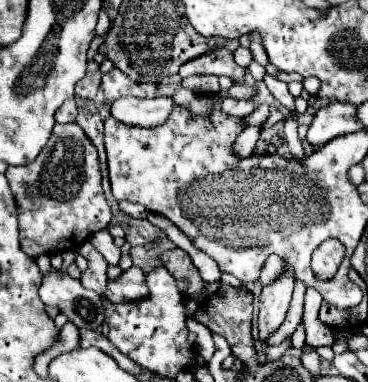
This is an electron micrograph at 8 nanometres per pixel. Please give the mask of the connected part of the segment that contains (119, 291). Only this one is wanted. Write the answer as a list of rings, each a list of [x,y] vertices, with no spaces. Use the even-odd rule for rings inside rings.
[[[138,266],[128,268],[126,272],[122,272],[122,276],[114,282],[108,282],[108,290],[106,290],[106,298],[112,302],[136,302],[136,300],[144,300],[148,296],[148,288],[146,288],[146,280],[144,280],[144,272]]]

